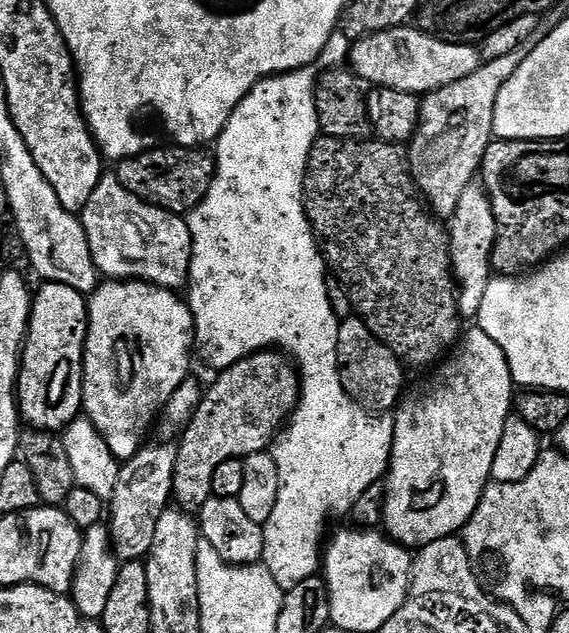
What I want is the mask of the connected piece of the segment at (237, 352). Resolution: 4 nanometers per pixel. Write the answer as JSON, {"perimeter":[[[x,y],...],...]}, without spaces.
{"perimeter":[[[313,66],[297,69],[293,73],[278,74],[258,81],[256,87],[248,93],[234,108],[224,131],[215,142],[214,158],[215,170],[212,185],[204,200],[191,209],[186,220],[189,225],[193,243],[191,254],[190,275],[187,281],[186,297],[190,311],[194,317],[194,340],[197,356],[200,355],[204,364],[214,368],[214,371],[225,371],[234,366],[245,357],[251,357],[253,353],[278,350],[289,355],[298,371],[300,388],[298,390],[298,405],[290,415],[288,424],[281,430],[280,436],[273,442],[272,456],[276,463],[276,471],[280,471],[280,495],[276,499],[276,507],[272,511],[272,519],[263,525],[265,551],[263,564],[276,579],[276,583],[284,593],[298,587],[305,579],[317,576],[321,570],[324,544],[326,541],[326,527],[330,517],[345,518],[350,508],[368,491],[368,487],[379,484],[385,478],[390,468],[390,456],[392,455],[392,443],[394,442],[394,419],[390,415],[375,415],[369,413],[364,407],[360,407],[351,397],[346,394],[340,379],[340,367],[338,366],[338,327],[339,317],[334,314],[333,305],[329,302],[328,295],[328,266],[322,256],[322,250],[318,247],[318,238],[314,235],[314,229],[307,218],[305,206],[305,184],[308,159],[311,157],[312,147],[318,140],[321,130],[317,109],[315,107],[316,73]]]}

